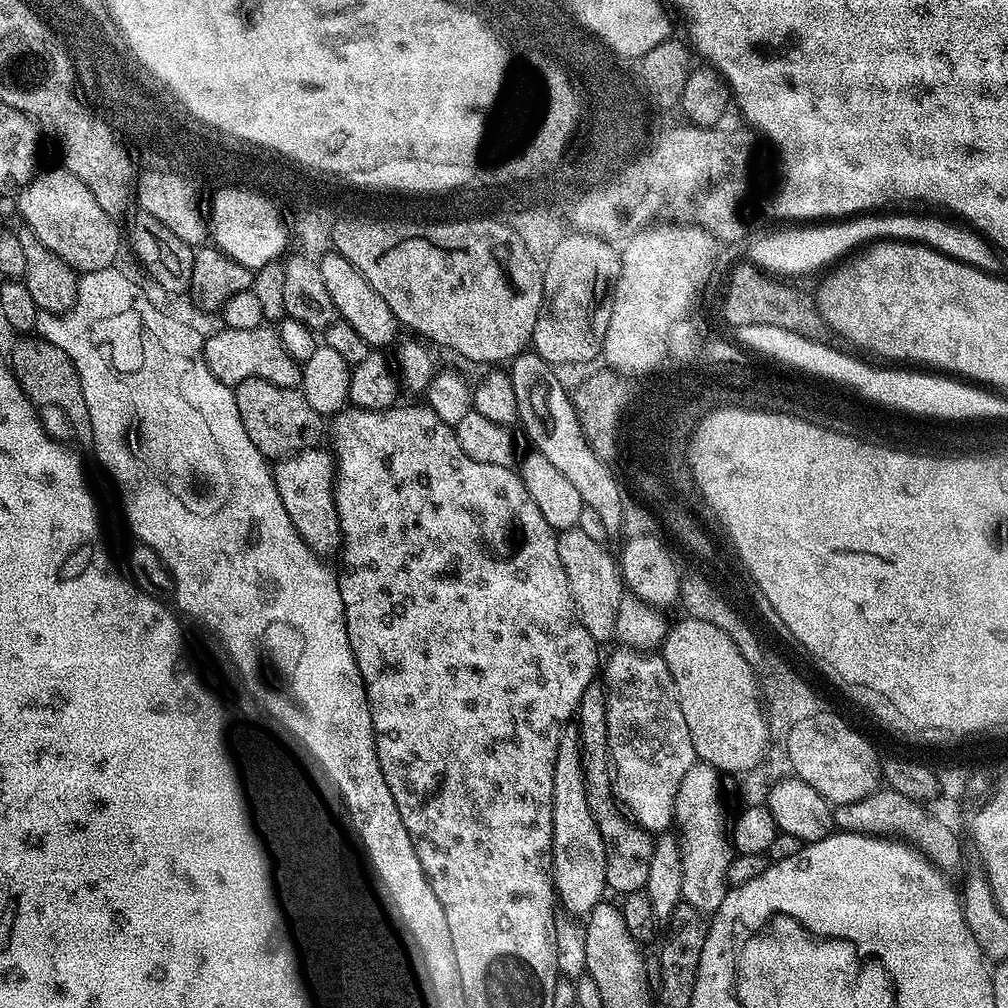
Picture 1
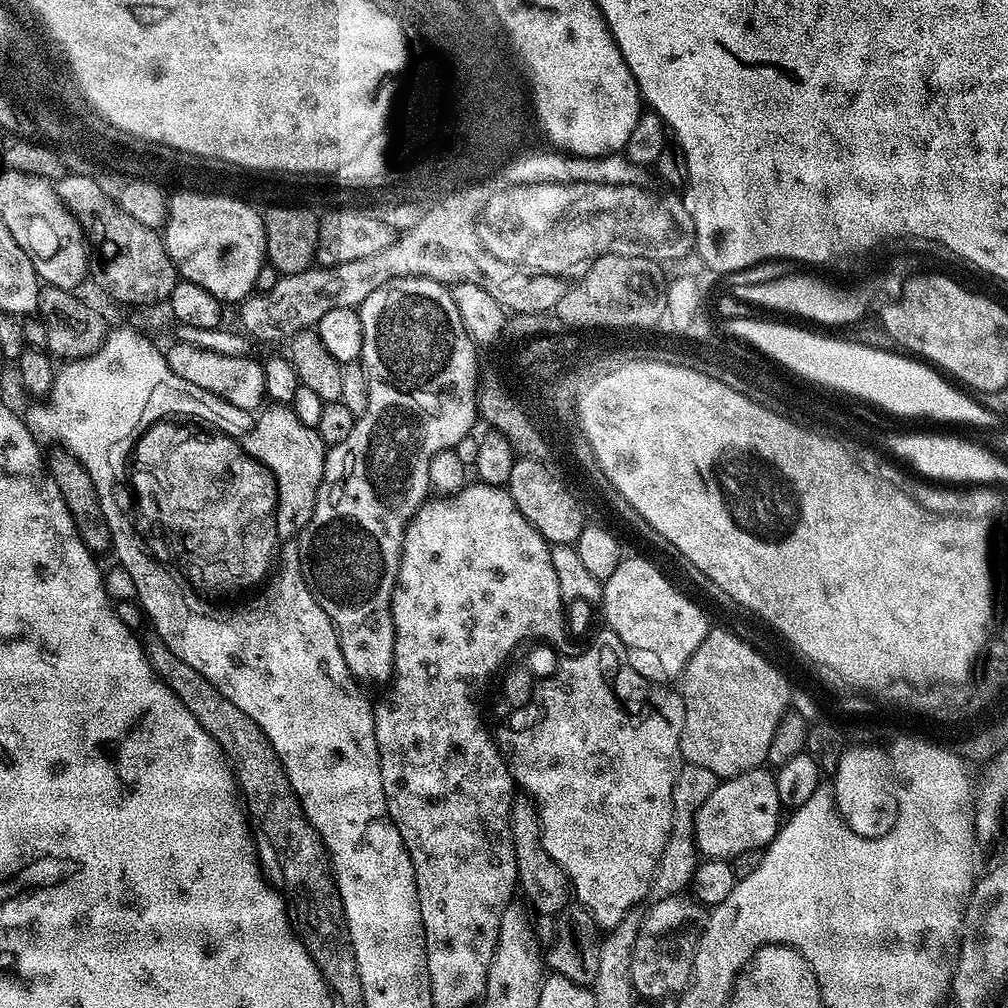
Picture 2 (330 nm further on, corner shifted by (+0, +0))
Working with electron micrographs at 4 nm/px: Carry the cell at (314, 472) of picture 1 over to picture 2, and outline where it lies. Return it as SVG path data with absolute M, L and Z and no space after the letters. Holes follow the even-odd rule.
M395 276L388 279L382 286L378 286L378 290L374 290L374 294L370 294L370 298L366 298L366 302L360 304L358 311L362 322L362 354L359 363L364 365L366 382L370 390L370 406L366 406L364 415L357 419L354 430L350 430L349 436L346 437L346 442L338 442L327 449L324 458L324 477L318 490L314 514L298 537L300 569L304 575L304 581L308 583L308 589L314 594L318 606L322 606L322 610L326 610L326 614L335 624L342 658L346 658L346 666L351 670L352 677L364 686L384 683L387 685L393 679L396 671L396 663L394 662L394 638L396 635L392 621L392 595L396 589L404 535L408 530L408 524L415 518L416 511L425 504L430 496L428 483L430 462L434 458L434 454L447 448L455 449L456 444L462 442L462 438L469 436L473 431L472 428L477 427L478 424L478 420L472 417L472 348L469 347L468 331L460 327L458 307L455 302L455 295L450 291L449 285L441 284L424 276Z

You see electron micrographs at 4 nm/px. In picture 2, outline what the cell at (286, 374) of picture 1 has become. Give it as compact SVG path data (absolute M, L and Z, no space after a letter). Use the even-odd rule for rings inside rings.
M172 342L166 348L166 355L170 370L174 370L178 378L191 382L194 386L202 386L202 390L210 390L210 394L230 402L230 406L238 406L242 410L255 413L265 403L264 366L259 359L252 360L251 355L214 354L214 350L202 350L202 346L179 342Z

